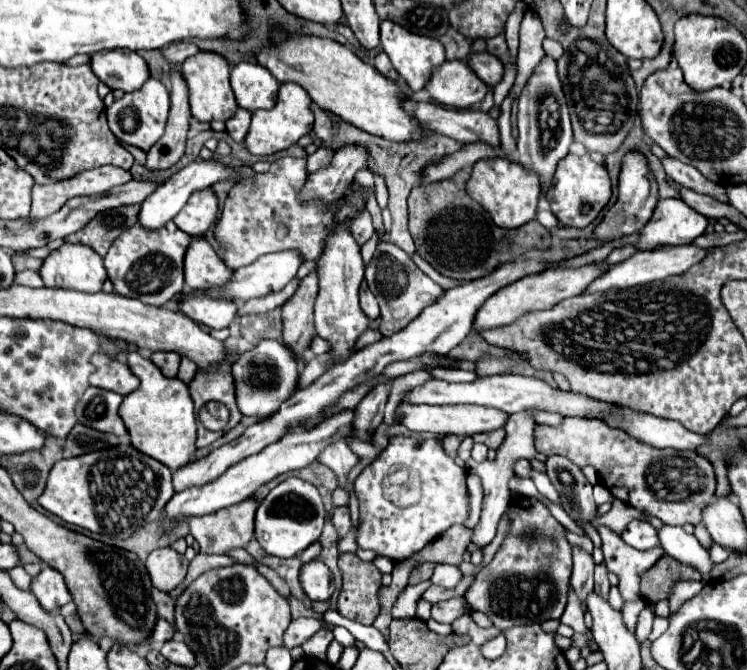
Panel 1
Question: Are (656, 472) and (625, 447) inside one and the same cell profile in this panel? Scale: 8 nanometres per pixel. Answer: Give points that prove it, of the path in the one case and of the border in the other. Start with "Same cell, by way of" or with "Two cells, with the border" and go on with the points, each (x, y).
Same cell, by way of (649, 453)

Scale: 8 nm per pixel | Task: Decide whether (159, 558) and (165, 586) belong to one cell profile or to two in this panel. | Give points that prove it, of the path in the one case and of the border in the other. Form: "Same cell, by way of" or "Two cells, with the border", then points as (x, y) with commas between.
Same cell, by way of (158, 572)

